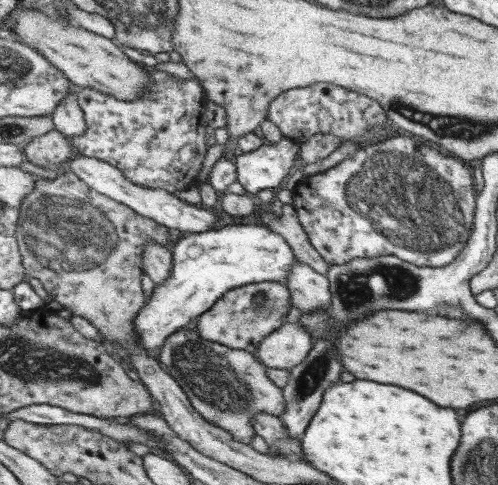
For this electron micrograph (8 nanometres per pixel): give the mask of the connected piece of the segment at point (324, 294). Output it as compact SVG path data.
M297 261L292 276L285 282L292 293L292 302L299 312L329 308L330 290L325 275Z

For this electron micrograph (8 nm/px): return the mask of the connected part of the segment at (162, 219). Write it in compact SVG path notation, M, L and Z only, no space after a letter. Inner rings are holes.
M77 153L70 160L70 170L101 194L110 196L113 200L121 201L121 204L129 205L133 210L141 213L141 216L156 220L159 224L168 228L176 228L185 235L209 232L213 228L215 220L217 220L215 214L207 209L183 202L177 195L171 194L168 190L147 188L135 184L133 180L125 176L125 173L119 167L113 166L104 160Z

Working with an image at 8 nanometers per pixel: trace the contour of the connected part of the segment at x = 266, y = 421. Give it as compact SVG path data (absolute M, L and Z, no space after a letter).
M257 413L255 420L252 422L256 434L261 436L269 446L277 448L277 455L283 456L284 454L291 455L288 453L295 453L296 460L305 460L301 455L301 447L299 446L299 439L294 443L289 442L291 436L288 436L286 431L285 423L281 418L271 413Z

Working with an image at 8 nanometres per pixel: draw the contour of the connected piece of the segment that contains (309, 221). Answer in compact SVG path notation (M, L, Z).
M391 133L390 137L375 144L367 143L351 157L347 157L337 165L311 176L306 175L297 183L293 190L293 205L297 211L298 223L305 231L312 248L321 256L328 265L347 263L348 260L357 258L373 258L373 256L397 256L398 259L418 267L444 267L456 259L463 248L472 229L473 213L475 210L473 177L471 176L472 163L461 163L462 160L445 156L445 152L438 152L433 144L426 144L425 139L410 135Z

